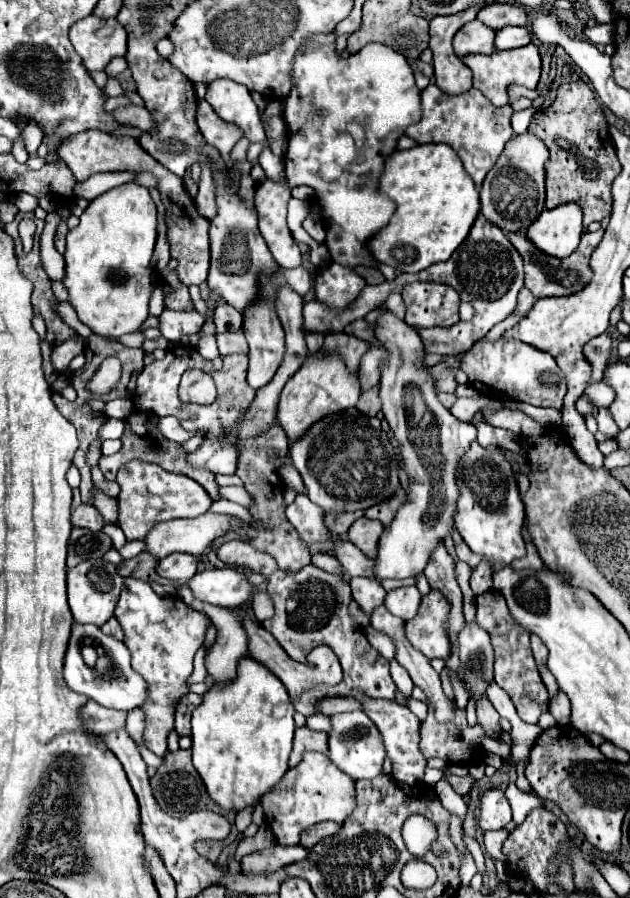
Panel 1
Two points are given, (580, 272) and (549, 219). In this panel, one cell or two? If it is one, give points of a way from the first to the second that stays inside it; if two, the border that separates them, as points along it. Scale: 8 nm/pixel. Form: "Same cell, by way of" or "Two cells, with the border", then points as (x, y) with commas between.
Two cells, with the border (525, 230), (528, 239), (540, 251), (554, 257), (559, 257), (559, 260), (568, 259), (576, 251), (585, 232)

